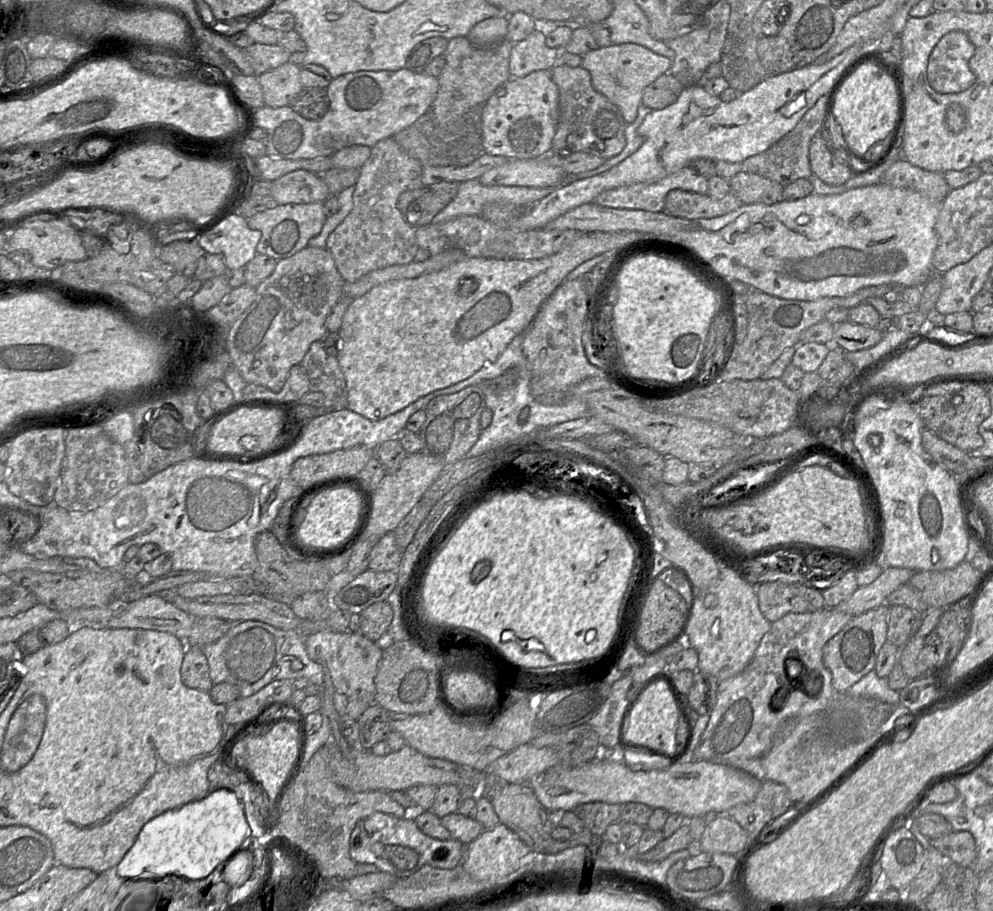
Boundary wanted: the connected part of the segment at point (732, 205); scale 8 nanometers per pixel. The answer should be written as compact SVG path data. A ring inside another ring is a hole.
M675 189L667 194L662 212L689 220L712 219L729 214L740 206L731 192L722 199L716 199L710 195Z

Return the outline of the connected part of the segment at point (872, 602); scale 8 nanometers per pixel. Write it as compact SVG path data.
M884 566L882 573L875 581L867 586L858 587L858 589L851 595L850 598L840 603L837 607L833 607L832 609L838 609L852 616L859 616L869 610L885 604L886 598L899 586L908 583L913 574L914 571L910 569Z

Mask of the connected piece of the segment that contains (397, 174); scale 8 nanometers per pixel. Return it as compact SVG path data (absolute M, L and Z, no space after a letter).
M393 138L382 139L371 148L369 158L359 169L359 178L352 196L353 208L325 242L325 252L332 259L343 282L352 283L371 271L414 261L419 249L416 229L405 223L397 209L397 201L402 193L420 189L422 189L422 165L410 157Z

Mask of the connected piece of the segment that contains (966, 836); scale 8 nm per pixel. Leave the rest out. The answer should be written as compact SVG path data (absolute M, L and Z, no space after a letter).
M953 831L943 837L931 839L932 846L962 867L972 867L977 858L977 846L969 831Z

